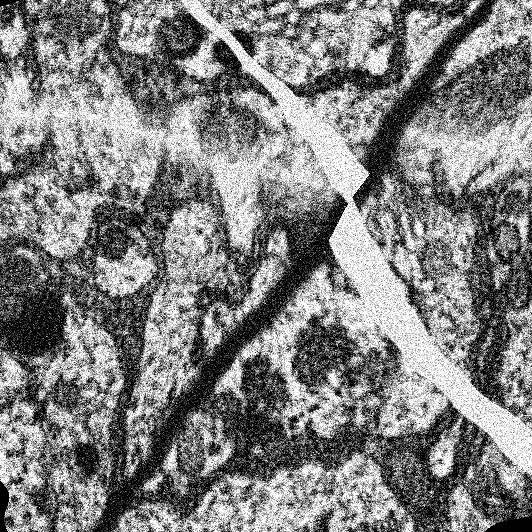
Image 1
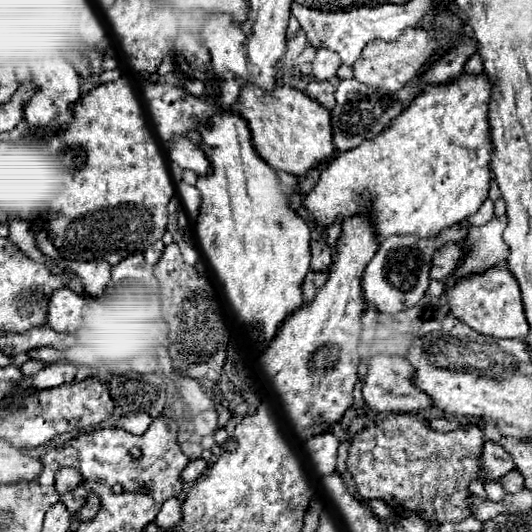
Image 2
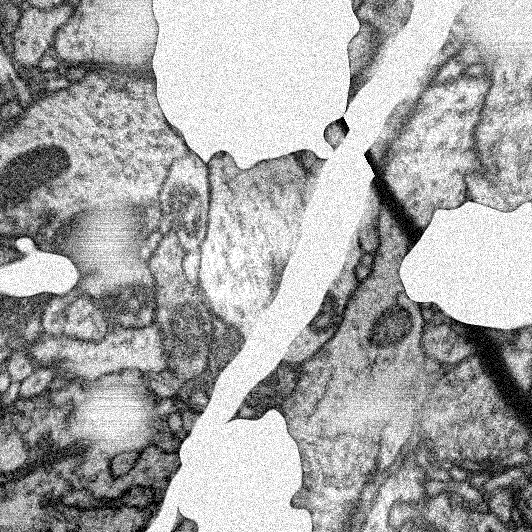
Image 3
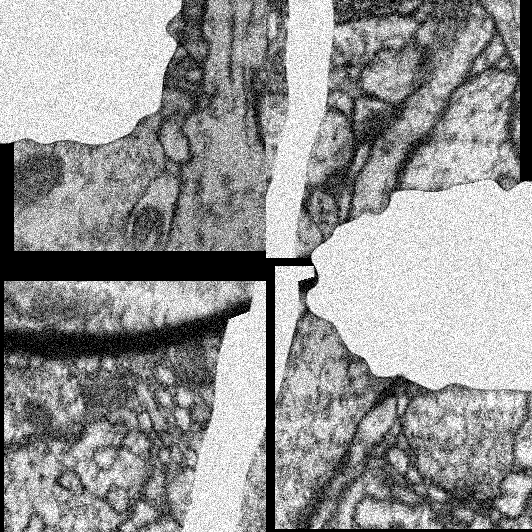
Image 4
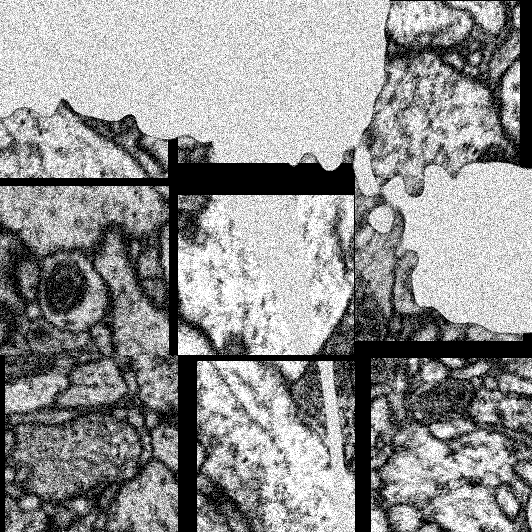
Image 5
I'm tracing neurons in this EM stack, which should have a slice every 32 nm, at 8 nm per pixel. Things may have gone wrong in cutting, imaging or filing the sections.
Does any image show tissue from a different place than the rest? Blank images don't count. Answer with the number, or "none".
1

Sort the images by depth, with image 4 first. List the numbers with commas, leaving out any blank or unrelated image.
4, 3, 2, 5

